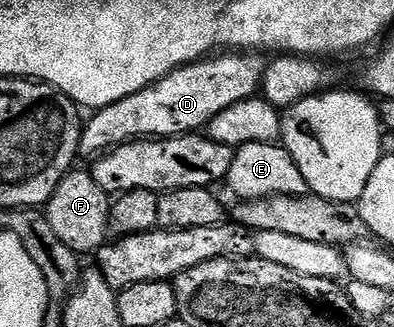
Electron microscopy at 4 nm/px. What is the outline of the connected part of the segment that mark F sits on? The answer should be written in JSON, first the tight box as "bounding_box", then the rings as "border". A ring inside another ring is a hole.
{"bounding_box":[46,169,110,253],"border":[[[73,169],[65,175],[64,180],[54,189],[46,204],[46,214],[50,229],[62,245],[77,253],[95,253],[104,246],[109,238],[108,209],[110,195],[105,188],[98,185],[98,181],[87,170]]]}

